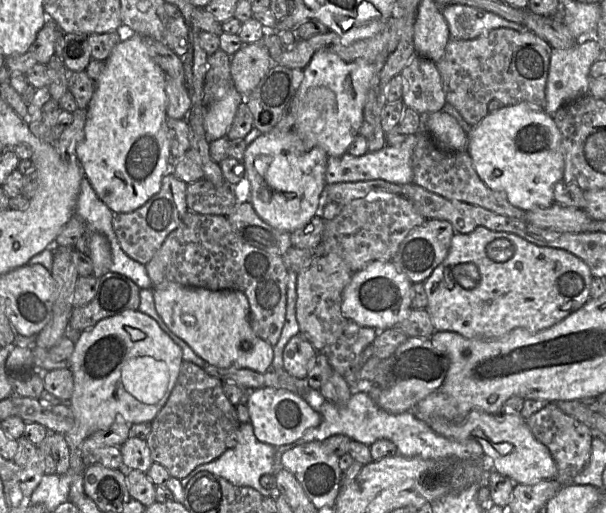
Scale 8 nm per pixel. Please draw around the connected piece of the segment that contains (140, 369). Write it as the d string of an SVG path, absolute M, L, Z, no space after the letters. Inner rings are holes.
M126 310L96 323L93 327L81 332L75 339L75 347L70 358L70 370L73 373L73 392L68 405L75 415L75 425L68 432L74 436L76 445L99 430L105 430L114 423L129 425L151 423L166 404L176 384L183 352L159 326L157 321L139 310ZM130 329L143 331L146 337L133 341Z

